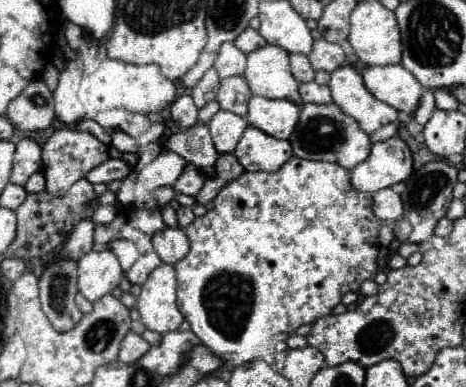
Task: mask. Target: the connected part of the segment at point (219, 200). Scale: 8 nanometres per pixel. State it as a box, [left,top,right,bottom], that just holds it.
[175,157,381,355]

